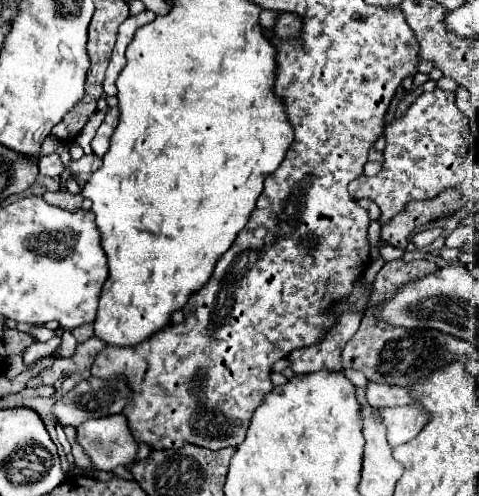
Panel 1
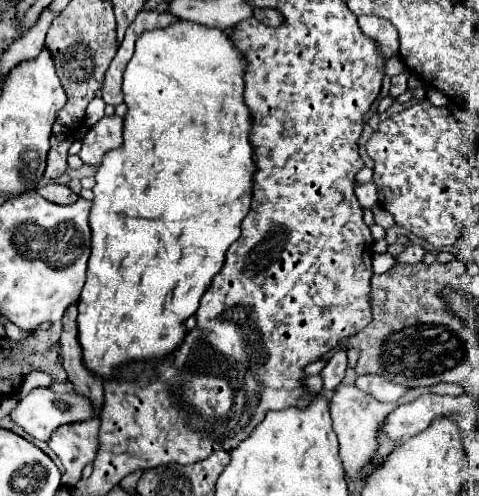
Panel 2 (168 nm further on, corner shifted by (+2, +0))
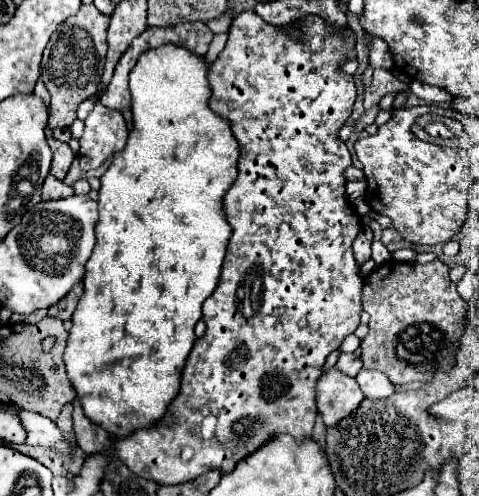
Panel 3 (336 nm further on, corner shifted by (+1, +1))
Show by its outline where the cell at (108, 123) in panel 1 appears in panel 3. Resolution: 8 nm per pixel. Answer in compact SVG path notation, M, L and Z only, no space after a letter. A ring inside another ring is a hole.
M95 104L93 112L85 120L85 132L81 136L79 164L81 170L95 170L115 152L121 152L127 144L127 126L117 110Z

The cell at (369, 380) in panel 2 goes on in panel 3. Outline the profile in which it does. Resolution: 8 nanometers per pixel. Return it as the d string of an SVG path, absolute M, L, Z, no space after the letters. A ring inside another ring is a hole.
M361 370L355 376L355 380L357 380L361 392L369 398L387 398L395 392L389 378L377 370Z

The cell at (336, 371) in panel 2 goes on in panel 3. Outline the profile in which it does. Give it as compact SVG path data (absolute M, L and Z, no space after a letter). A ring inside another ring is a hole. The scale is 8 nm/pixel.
M341 354L339 362L337 362L337 368L341 372L345 372L347 376L355 376L363 368L363 360L357 354Z

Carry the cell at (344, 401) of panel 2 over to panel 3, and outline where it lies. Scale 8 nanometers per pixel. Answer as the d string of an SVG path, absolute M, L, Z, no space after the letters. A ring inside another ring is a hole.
M331 368L321 374L315 392L317 392L317 410L323 416L325 426L333 426L345 416L349 416L365 398L355 378L341 374L337 368Z

